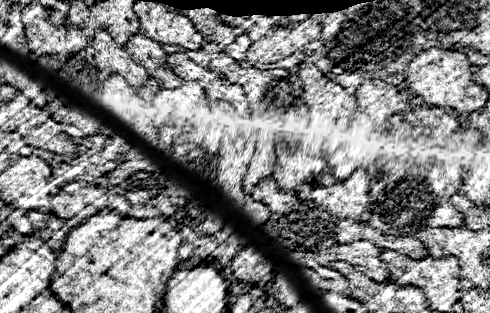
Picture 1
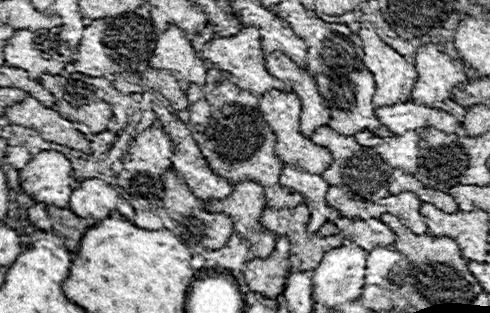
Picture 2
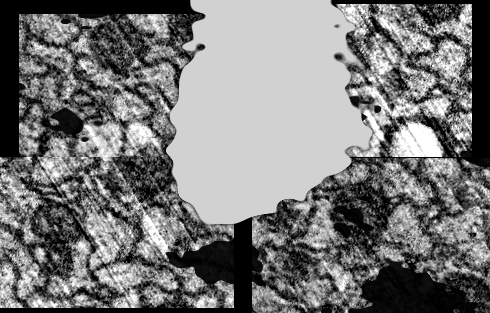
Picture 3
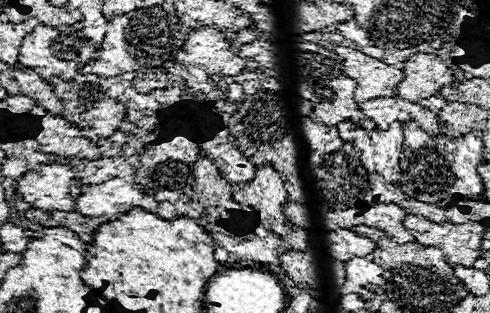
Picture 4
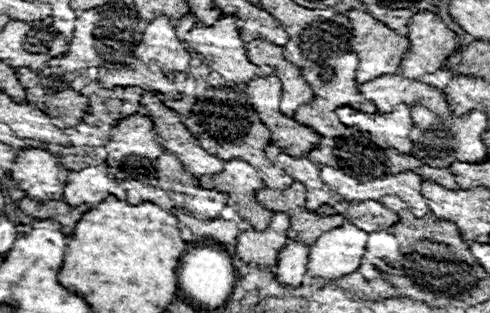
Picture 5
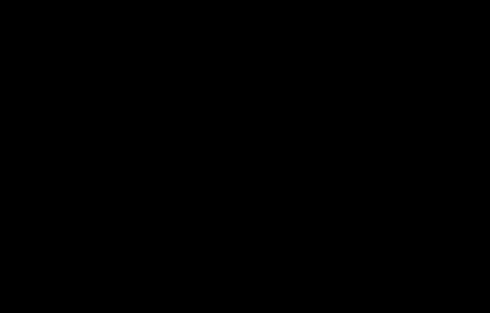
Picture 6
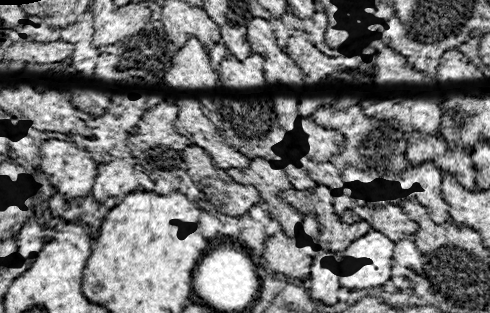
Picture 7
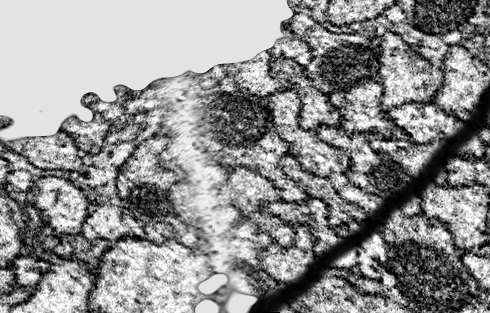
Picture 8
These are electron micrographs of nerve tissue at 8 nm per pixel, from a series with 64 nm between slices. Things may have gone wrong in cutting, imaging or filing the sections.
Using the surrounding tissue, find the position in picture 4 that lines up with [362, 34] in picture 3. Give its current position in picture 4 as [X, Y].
[186, 162]

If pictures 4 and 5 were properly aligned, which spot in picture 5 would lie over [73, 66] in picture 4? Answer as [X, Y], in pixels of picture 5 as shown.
[41, 58]

